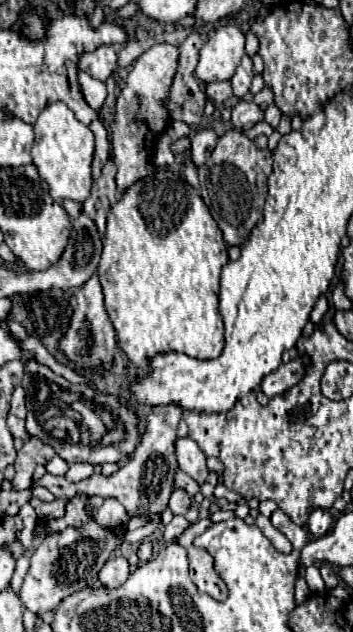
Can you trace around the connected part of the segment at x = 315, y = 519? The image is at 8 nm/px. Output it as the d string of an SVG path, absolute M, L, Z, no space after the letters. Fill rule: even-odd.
M321 508L313 510L311 516L309 516L309 520L307 520L307 528L309 528L309 532L311 532L315 538L325 536L331 526L333 526L331 514L329 514L327 510L321 510Z

